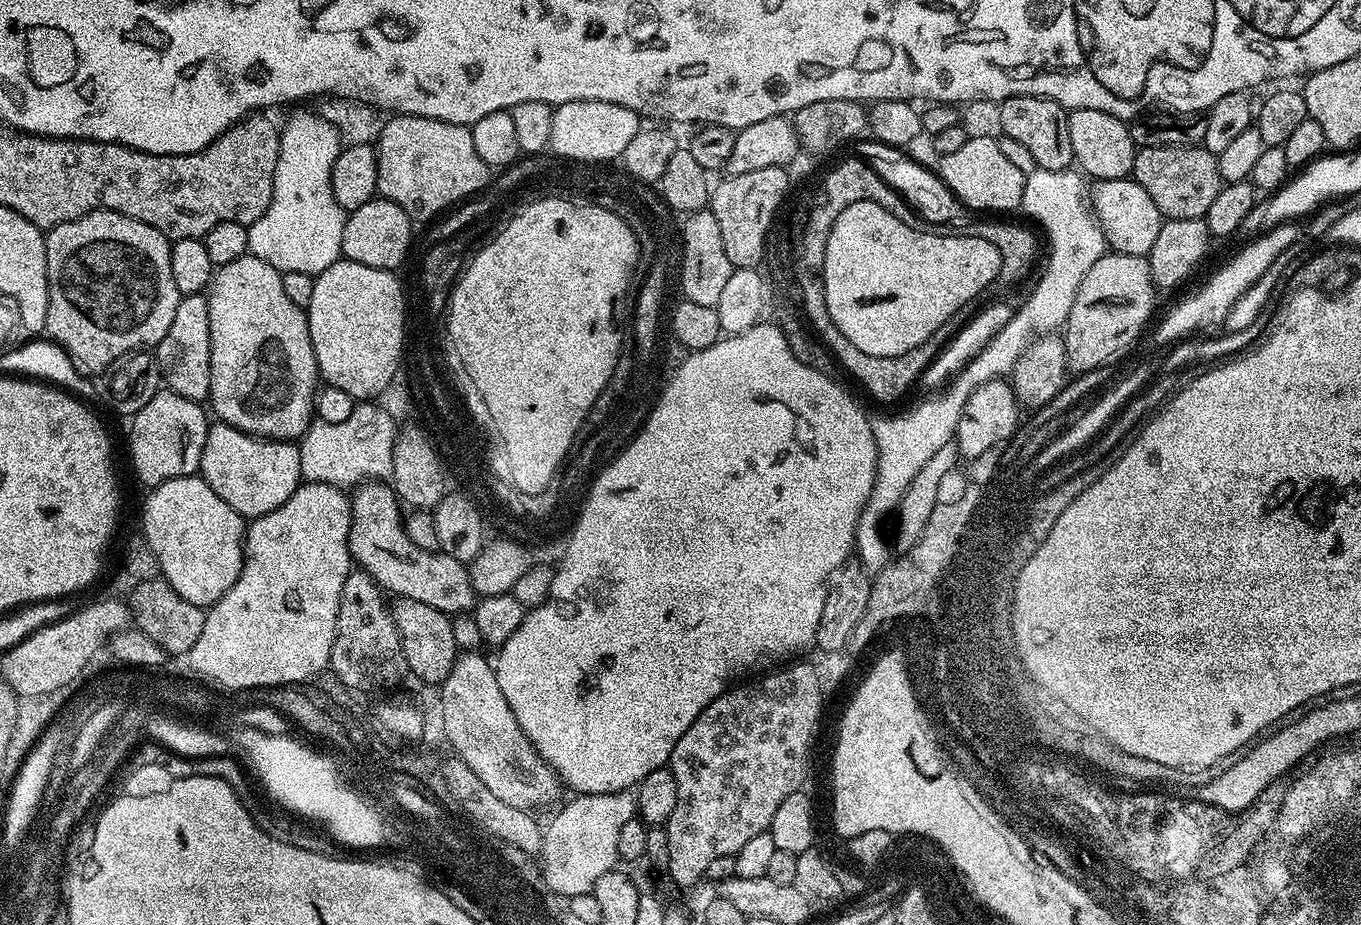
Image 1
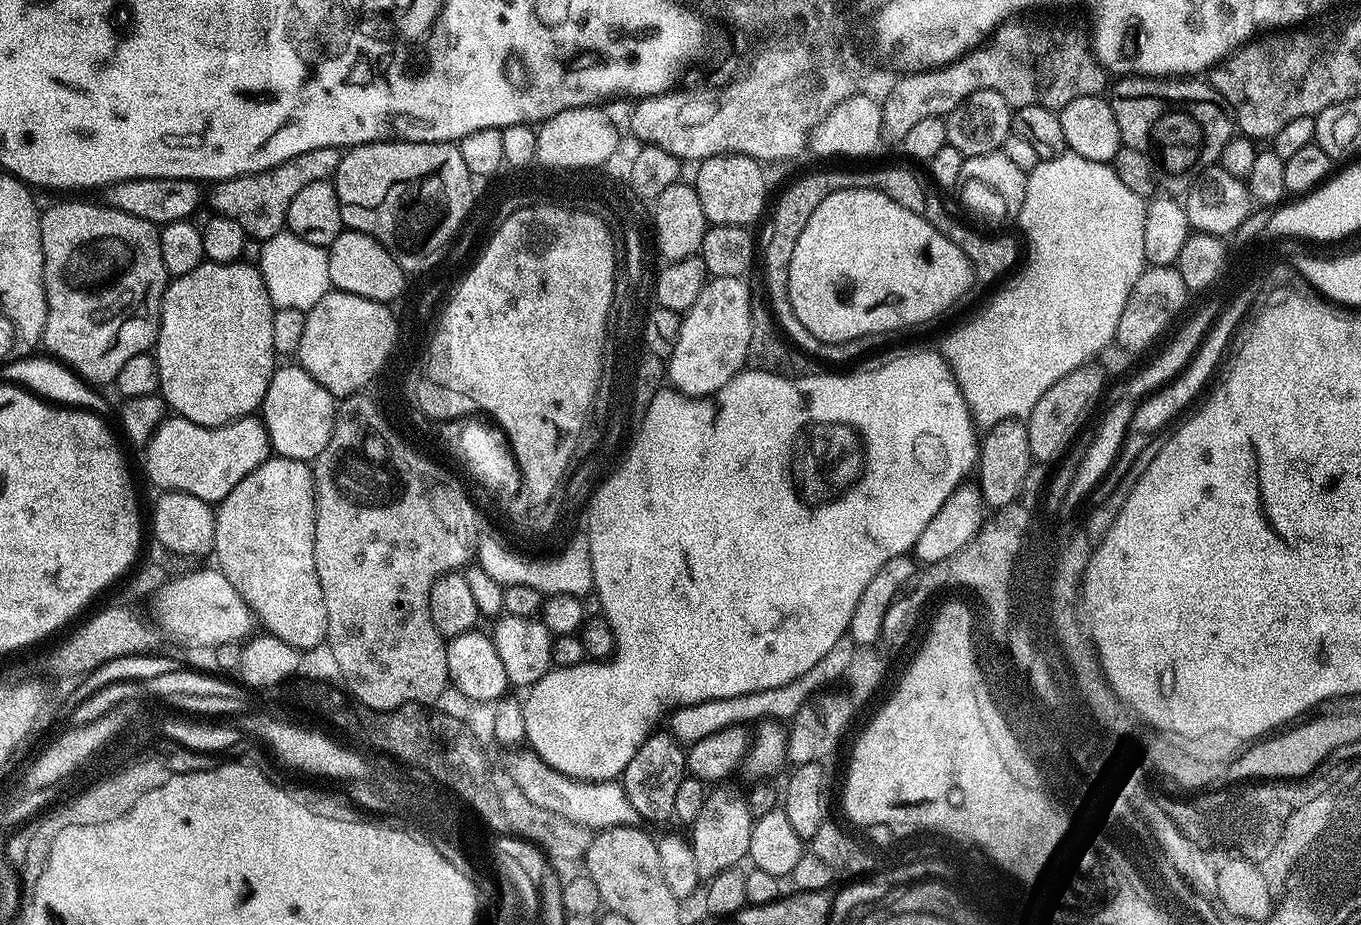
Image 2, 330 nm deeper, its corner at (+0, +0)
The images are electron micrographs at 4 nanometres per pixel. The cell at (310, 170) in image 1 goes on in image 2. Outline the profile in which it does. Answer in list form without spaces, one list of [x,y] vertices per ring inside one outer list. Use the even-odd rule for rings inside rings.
[[[283,231],[263,241],[258,267],[266,282],[266,290],[272,299],[273,309],[293,308],[307,313],[332,288],[330,266],[325,249],[314,246],[293,232]]]

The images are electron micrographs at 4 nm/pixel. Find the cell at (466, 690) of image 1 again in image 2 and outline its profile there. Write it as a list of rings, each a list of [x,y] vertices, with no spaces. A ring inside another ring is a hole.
[[[532,750],[514,753],[508,760],[508,768],[512,771],[511,783],[520,788],[534,806],[542,806],[542,810],[550,810],[586,829],[603,830],[637,823],[638,815],[624,785],[616,780],[576,780],[552,768]]]

